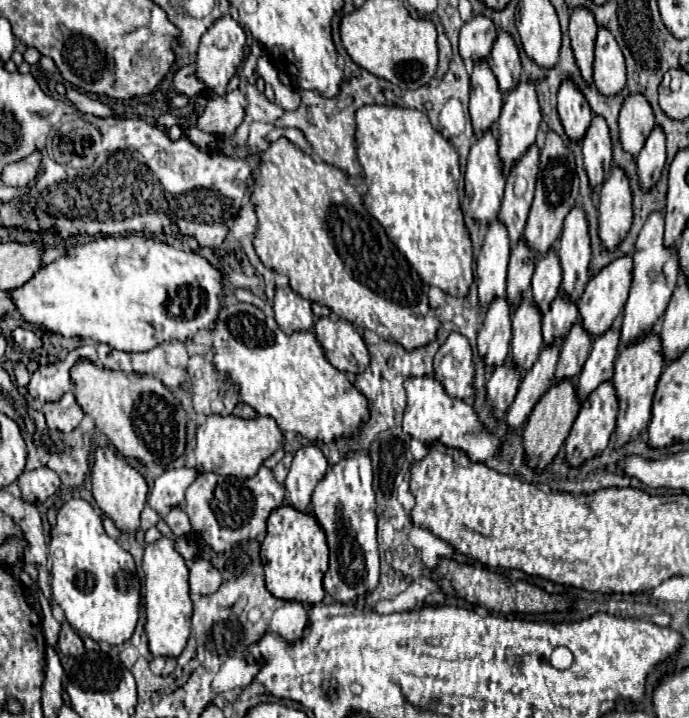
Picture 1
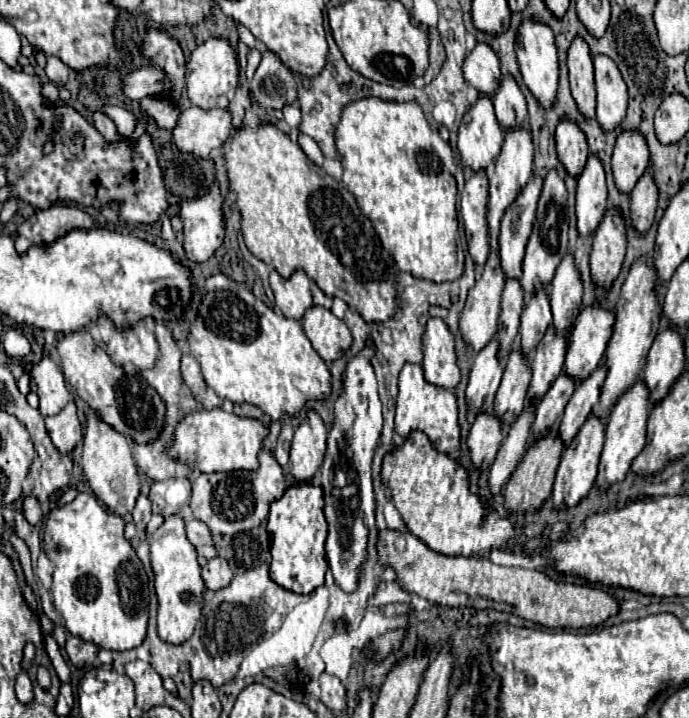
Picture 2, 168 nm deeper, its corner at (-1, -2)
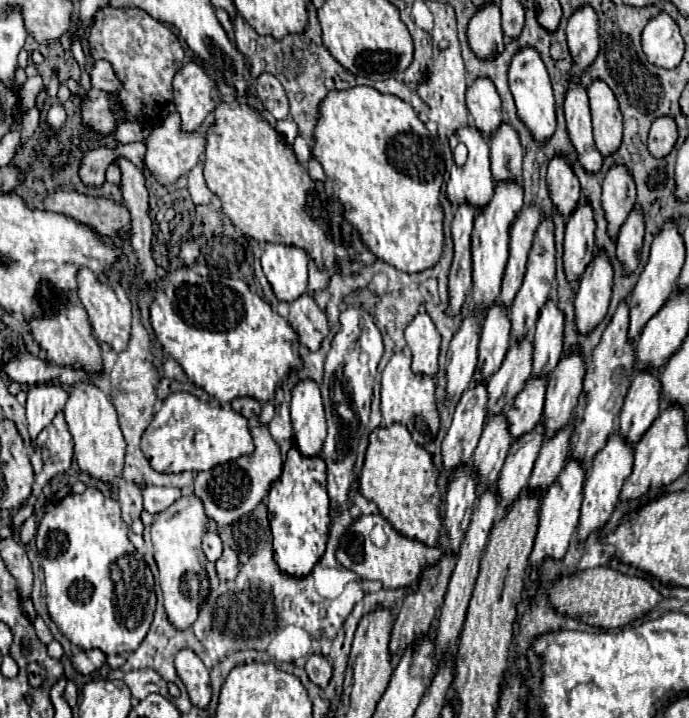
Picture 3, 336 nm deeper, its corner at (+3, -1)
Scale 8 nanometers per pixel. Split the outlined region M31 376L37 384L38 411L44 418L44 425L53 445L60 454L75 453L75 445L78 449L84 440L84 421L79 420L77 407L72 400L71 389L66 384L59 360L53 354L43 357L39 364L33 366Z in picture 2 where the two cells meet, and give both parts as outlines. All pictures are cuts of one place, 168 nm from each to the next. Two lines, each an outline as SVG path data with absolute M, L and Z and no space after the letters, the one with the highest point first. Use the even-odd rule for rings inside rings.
M55 355L43 357L32 368L31 376L37 384L41 416L57 415L63 407L72 401L70 387L66 384L60 362Z
M72 400L57 413L44 417L44 425L51 441L60 454L73 454L84 440L83 419L79 420L77 407Z

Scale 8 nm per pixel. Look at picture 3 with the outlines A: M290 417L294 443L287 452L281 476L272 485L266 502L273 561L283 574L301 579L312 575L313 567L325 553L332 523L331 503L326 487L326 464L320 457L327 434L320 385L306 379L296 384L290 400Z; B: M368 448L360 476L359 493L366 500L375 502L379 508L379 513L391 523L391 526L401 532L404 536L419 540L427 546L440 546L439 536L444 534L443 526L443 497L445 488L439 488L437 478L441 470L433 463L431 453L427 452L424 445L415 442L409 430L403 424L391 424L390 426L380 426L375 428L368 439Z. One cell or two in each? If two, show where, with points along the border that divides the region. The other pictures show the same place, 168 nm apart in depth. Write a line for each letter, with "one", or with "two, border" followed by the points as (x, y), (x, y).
A: two, border (293, 446), (308, 458), (313, 455), (319, 456)
B: one

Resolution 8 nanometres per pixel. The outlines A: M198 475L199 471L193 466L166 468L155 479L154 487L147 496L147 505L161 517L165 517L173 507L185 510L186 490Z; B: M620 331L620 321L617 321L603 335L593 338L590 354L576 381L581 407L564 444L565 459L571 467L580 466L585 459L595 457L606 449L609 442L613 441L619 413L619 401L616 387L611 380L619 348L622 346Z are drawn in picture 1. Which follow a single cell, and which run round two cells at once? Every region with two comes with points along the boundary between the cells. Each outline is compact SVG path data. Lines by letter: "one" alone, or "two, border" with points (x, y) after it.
A: one
B: two, border (610, 380), (604, 380), (581, 400)

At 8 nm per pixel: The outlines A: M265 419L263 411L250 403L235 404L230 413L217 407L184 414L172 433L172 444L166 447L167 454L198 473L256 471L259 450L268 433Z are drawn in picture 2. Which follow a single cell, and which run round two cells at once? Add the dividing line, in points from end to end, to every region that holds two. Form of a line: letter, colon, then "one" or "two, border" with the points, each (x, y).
A: two, border (233, 412), (240, 416), (264, 421)

